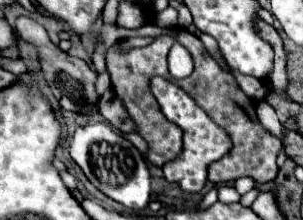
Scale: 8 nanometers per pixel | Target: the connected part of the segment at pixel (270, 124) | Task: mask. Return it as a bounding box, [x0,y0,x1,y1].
[256,100,284,140]

